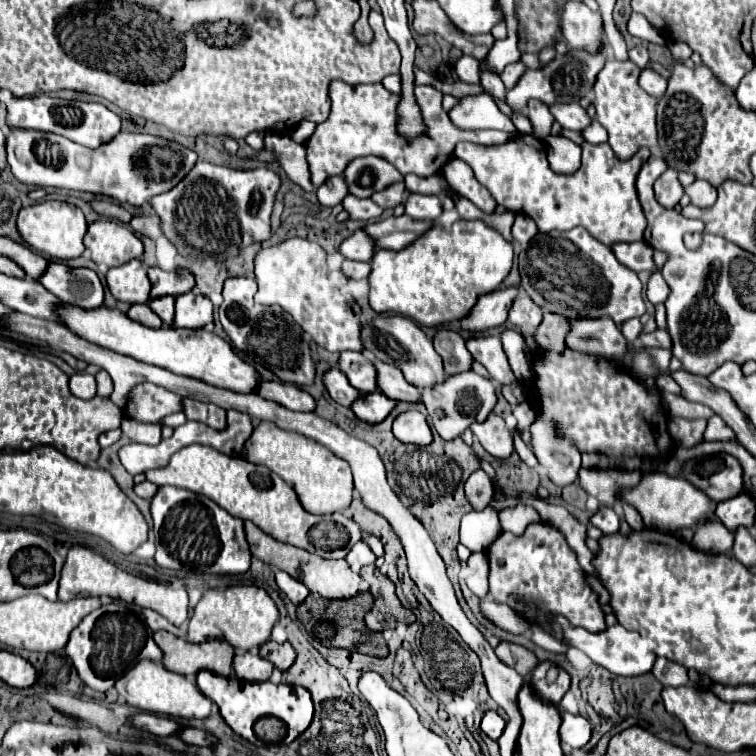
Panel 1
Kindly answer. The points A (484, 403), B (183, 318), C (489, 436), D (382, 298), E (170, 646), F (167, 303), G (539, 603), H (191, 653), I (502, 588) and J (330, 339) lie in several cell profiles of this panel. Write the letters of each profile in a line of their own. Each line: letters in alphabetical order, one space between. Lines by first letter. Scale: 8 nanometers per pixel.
A
B
C
D
E H
F
G I
J

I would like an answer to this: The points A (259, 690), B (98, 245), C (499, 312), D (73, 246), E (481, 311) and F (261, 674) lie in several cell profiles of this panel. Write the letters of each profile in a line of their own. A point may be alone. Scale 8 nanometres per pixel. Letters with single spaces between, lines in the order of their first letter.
A
B
C E
D
F

